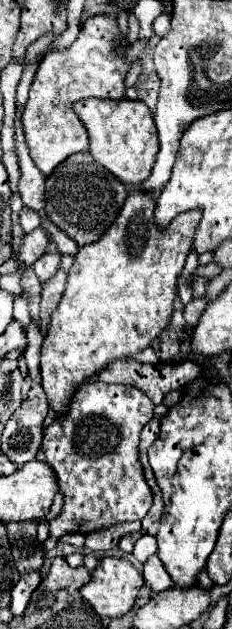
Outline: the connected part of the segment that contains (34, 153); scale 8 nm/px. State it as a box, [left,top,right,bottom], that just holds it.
[22,16,130,176]

